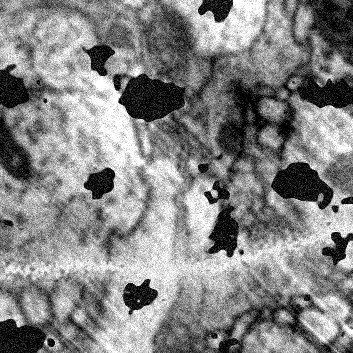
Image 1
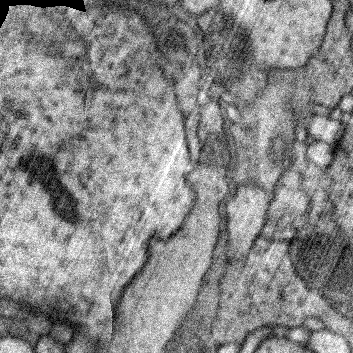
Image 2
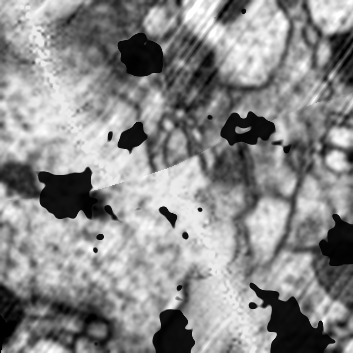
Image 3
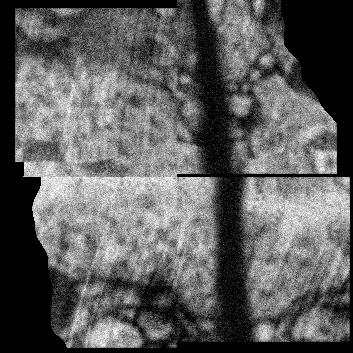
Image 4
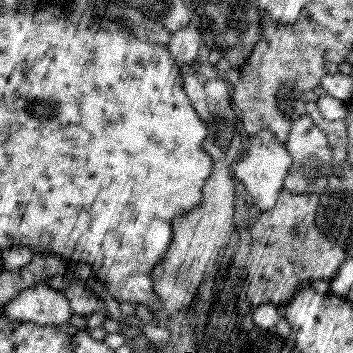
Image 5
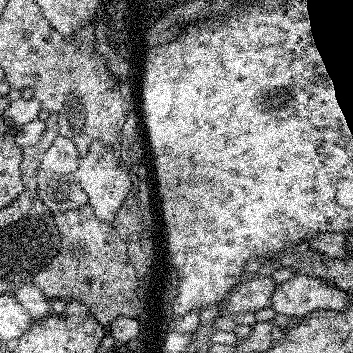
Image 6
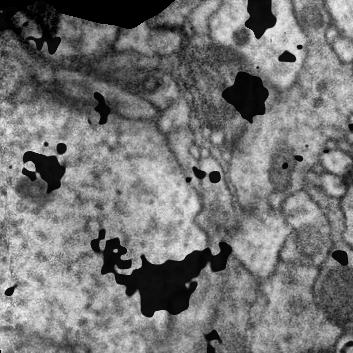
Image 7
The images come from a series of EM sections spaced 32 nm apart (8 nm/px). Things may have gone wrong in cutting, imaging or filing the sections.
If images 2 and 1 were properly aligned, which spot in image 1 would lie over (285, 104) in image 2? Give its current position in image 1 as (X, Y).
(232, 88)

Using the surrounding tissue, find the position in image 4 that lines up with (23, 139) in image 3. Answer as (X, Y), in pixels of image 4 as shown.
(46, 117)

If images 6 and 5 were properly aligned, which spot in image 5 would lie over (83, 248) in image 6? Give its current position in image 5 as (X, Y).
(293, 228)

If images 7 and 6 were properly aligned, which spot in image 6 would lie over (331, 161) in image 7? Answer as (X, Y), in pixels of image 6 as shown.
(27, 110)

